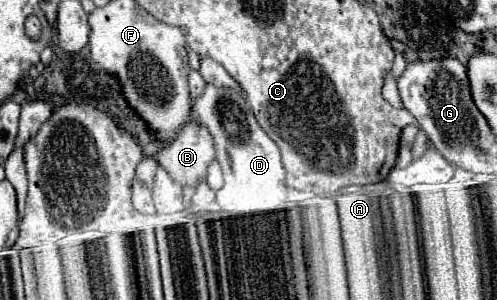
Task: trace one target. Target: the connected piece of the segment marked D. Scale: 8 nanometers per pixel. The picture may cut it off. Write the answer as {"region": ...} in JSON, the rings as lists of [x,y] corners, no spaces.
{"region":[[[206,85],[204,93],[194,99],[192,103],[192,117],[204,125],[214,139],[216,145],[216,161],[222,167],[224,173],[224,187],[216,193],[216,201],[222,211],[230,211],[236,215],[242,215],[242,211],[280,211],[286,205],[286,181],[284,181],[284,167],[280,159],[278,145],[262,131],[258,125],[252,109],[244,101],[240,89],[220,89],[216,85]]]}

